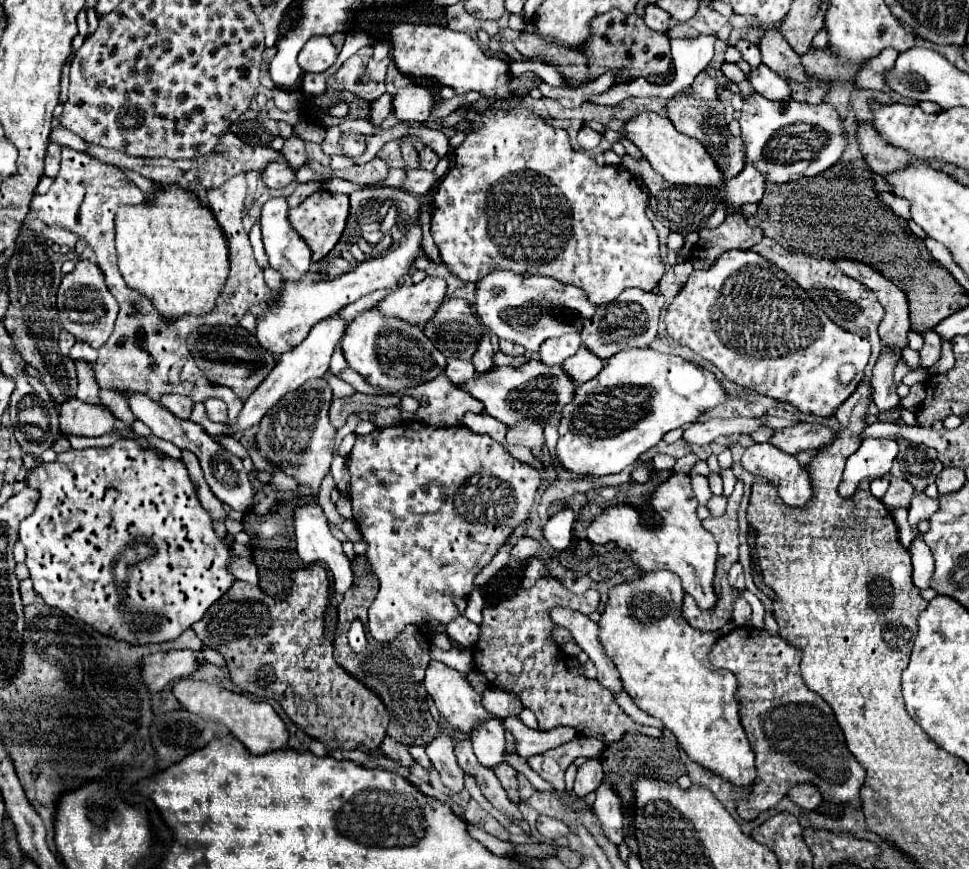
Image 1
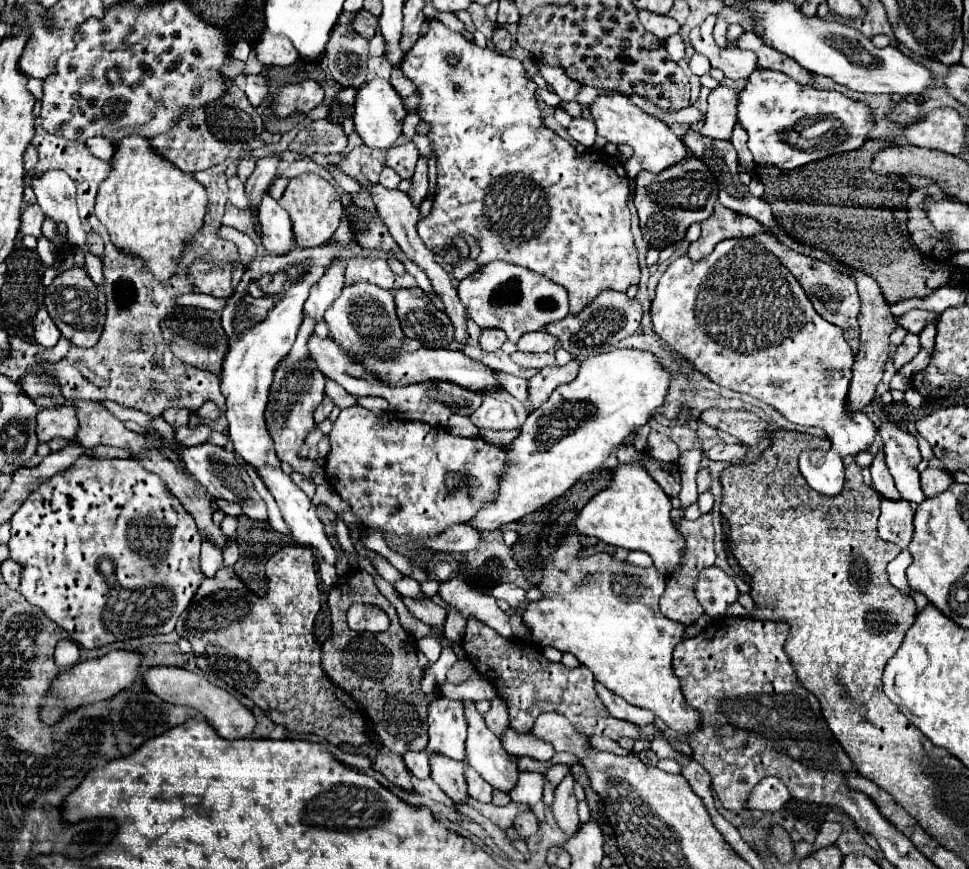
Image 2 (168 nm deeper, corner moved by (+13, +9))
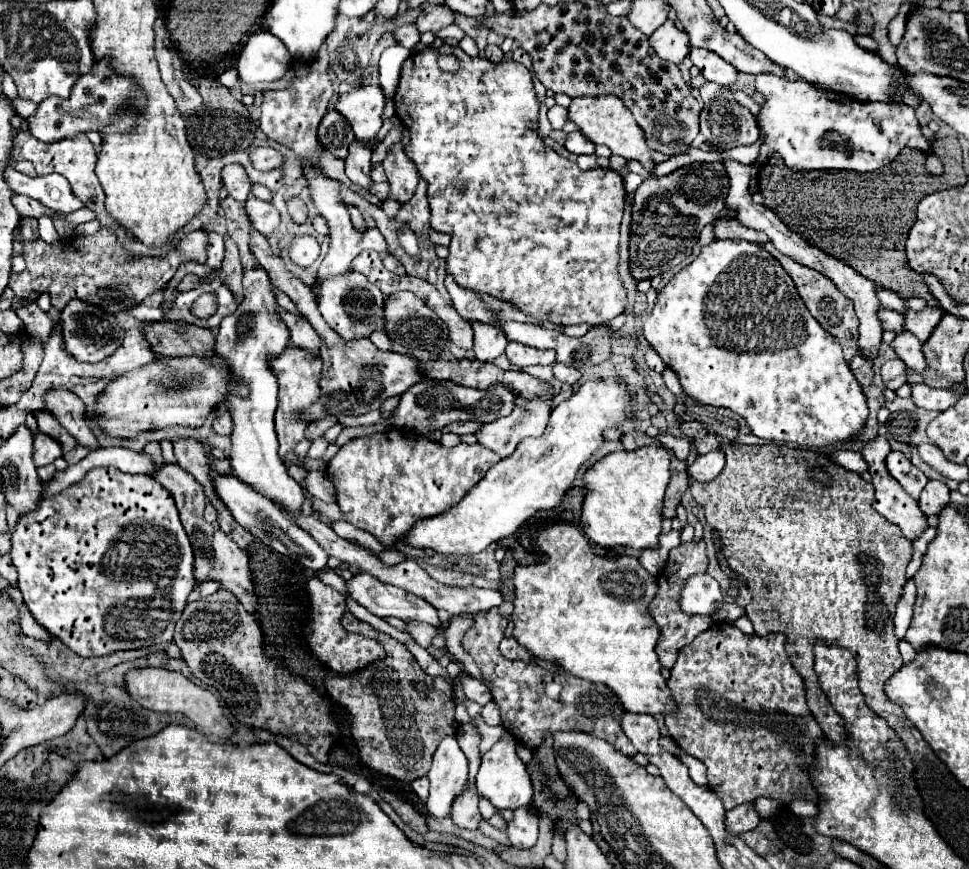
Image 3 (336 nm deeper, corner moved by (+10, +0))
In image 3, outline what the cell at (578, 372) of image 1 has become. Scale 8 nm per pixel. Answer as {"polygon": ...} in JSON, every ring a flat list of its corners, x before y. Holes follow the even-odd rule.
{"polygon":[[519,398,513,412,505,418,499,418,497,422,481,426,475,436,477,442,485,448,493,450,495,454,501,454,501,458,507,458,515,452,517,444,527,436,541,436,547,420,551,400,525,400]]}

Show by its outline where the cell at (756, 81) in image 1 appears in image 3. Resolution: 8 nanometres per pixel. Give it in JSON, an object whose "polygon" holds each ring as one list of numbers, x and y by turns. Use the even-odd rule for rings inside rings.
{"polygon":[[691,48,689,50,689,58,701,70,705,80,717,82,721,86,731,86,737,80,737,70,733,70,733,66,725,64,723,58,713,54,711,50]]}

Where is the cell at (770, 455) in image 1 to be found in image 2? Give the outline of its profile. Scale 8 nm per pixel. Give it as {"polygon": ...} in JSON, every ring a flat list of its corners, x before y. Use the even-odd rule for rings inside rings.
{"polygon":[[734,443,734,445,714,445,710,451,708,451,708,457,712,461,726,461,726,463,732,463,732,461,740,461,744,459,744,455,748,453,748,447,742,445,742,443]]}

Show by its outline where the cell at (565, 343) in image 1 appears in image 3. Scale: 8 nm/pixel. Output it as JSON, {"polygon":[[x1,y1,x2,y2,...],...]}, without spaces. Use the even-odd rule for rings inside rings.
{"polygon":[[515,342,507,344,505,356,513,366,519,366,519,368,527,368,531,364,539,364,539,366,555,364,553,350,533,350,529,346,521,346,521,344,515,344]]}

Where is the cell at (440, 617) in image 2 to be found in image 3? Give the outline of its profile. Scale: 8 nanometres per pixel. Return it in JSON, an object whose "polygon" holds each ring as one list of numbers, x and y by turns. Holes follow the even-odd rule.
{"polygon":[[369,572,355,574,351,580,345,582,345,586,347,586,347,594,357,604,361,604,363,608,367,608,371,614,379,618,395,616,395,618,401,618,403,622,417,620,431,626,439,626,437,610,429,606,429,602,397,586,383,584,377,576]]}

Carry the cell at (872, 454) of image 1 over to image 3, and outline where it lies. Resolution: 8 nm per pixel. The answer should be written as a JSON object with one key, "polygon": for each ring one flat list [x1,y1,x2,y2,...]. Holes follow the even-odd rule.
{"polygon":[[713,240,709,246,703,246,701,254,687,268,683,268,679,274,675,274,667,282,667,286,657,294,657,300,655,300,655,306,653,306,651,314,643,320,641,334,653,346,653,350,663,358,663,362,671,370,677,372,677,376,681,380,681,386,685,388,685,392,691,398,695,398,701,404,709,404,709,406,715,406,715,408,727,408,727,410,739,414,741,418,745,418,751,434,755,434,757,438,778,442,794,442,809,448,836,446,837,442,851,440,863,428,865,418,869,414,865,394,863,394,859,382,855,382,847,360,843,358,841,344,833,336,829,336,829,332,823,330,821,324,815,322,815,318,809,314,807,306,803,304,801,296,797,294,791,276,759,244,745,242,745,240]]}

